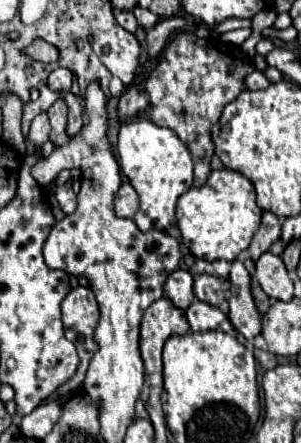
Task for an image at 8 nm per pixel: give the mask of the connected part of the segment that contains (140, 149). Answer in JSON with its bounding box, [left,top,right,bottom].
[117,114,193,232]

